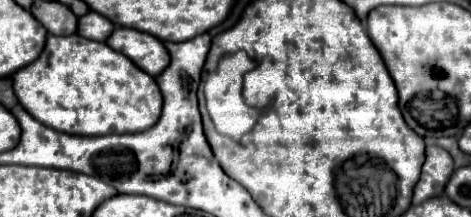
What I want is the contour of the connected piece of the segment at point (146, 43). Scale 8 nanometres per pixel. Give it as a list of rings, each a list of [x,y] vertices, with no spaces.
[[[116,28],[108,36],[106,44],[116,52],[122,52],[150,76],[158,76],[170,62],[168,50],[158,38],[132,28]]]

